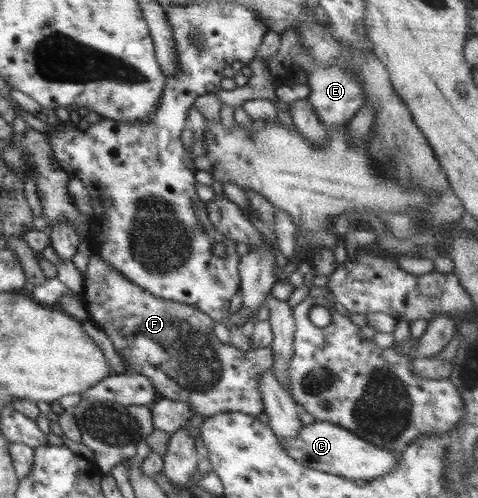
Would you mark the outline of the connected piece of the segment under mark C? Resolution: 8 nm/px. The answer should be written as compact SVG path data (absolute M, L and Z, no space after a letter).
M313 422L304 425L295 437L278 437L288 456L317 471L340 475L355 480L373 480L389 473L398 464L399 456L393 450L377 447L355 432L331 422Z

